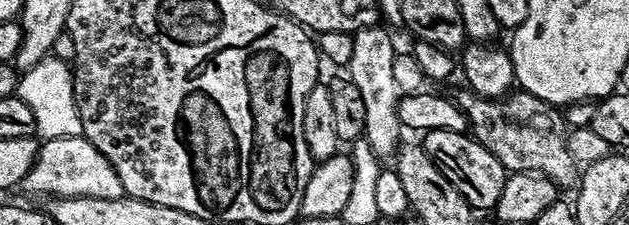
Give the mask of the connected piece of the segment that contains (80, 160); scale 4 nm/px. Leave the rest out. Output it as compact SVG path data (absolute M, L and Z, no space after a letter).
M85 136L51 137L38 148L37 158L26 174L23 185L33 193L56 197L98 197L119 199L126 196L123 183L111 163Z

